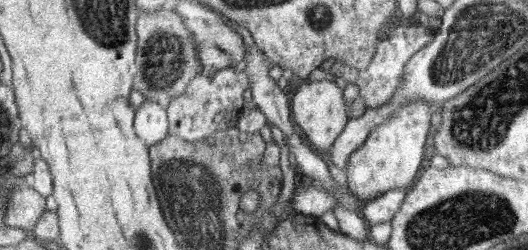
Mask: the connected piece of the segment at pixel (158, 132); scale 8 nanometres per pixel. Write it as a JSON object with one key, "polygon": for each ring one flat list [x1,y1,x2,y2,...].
{"polygon":[[145,99,136,110,134,128,149,147,163,142,170,136,168,110,158,101]]}

